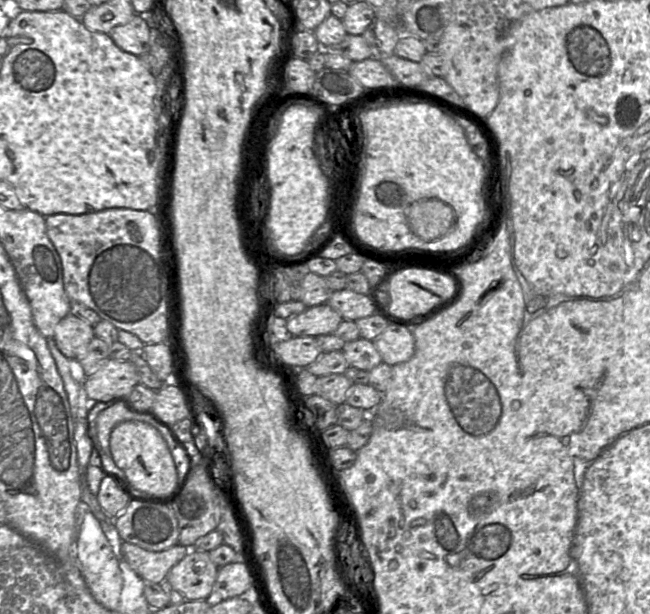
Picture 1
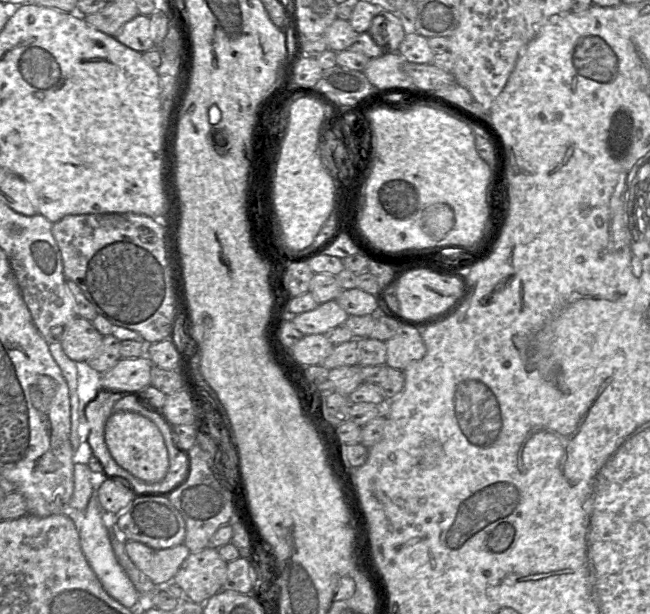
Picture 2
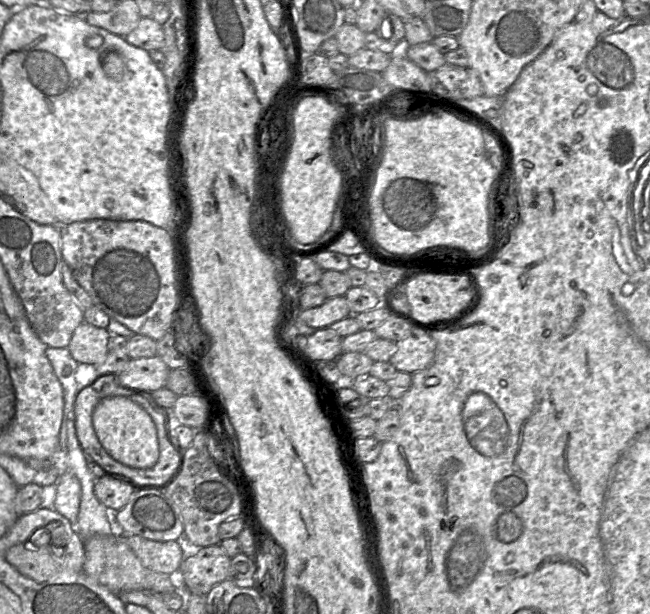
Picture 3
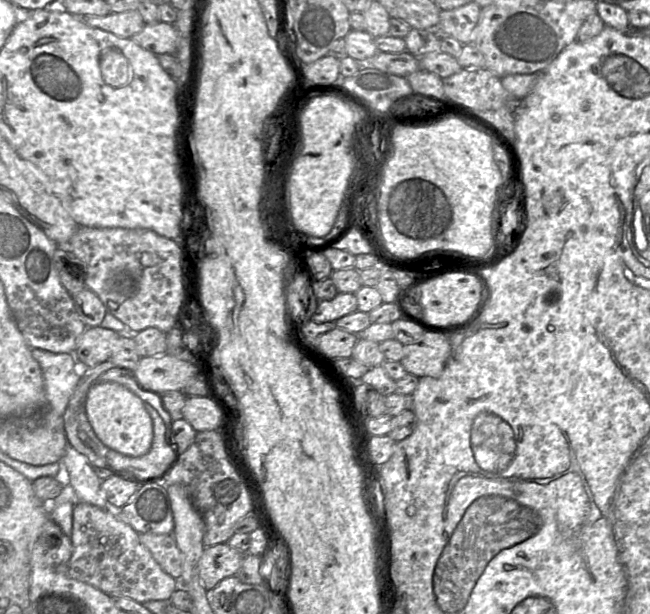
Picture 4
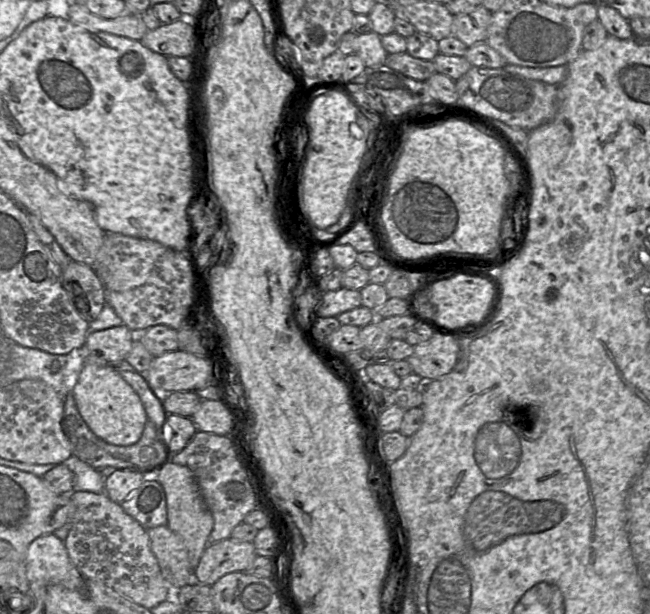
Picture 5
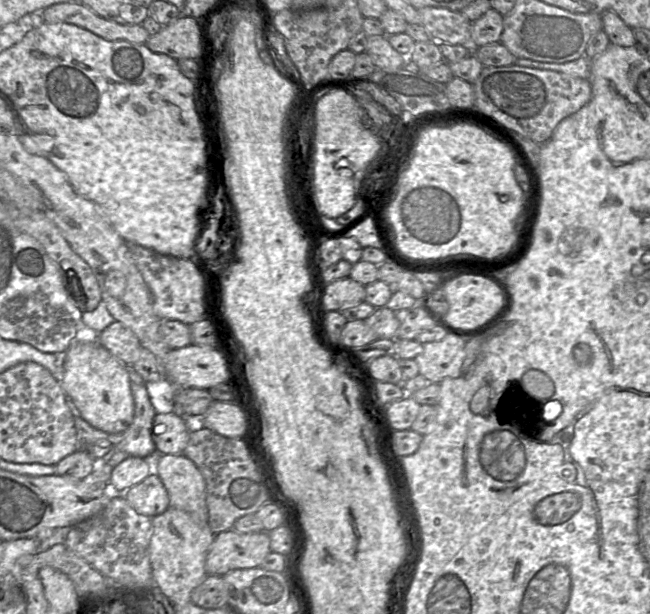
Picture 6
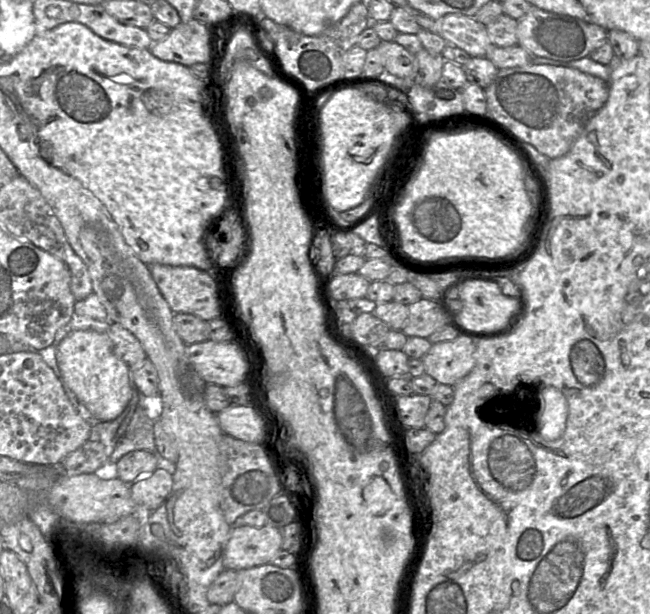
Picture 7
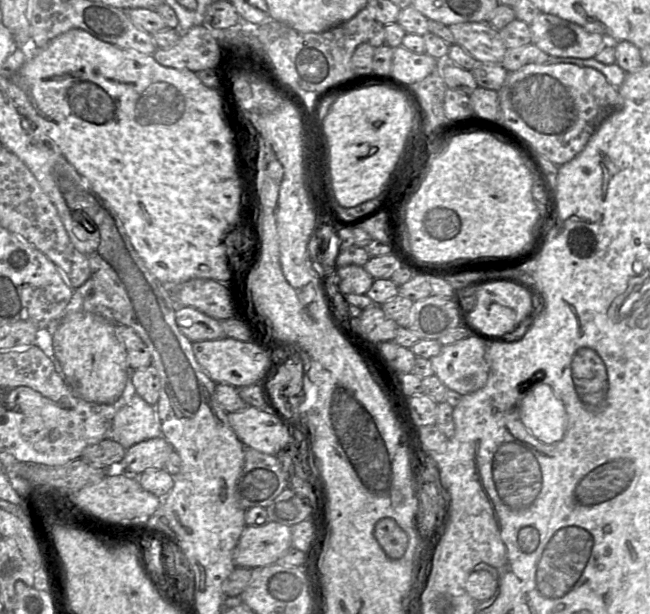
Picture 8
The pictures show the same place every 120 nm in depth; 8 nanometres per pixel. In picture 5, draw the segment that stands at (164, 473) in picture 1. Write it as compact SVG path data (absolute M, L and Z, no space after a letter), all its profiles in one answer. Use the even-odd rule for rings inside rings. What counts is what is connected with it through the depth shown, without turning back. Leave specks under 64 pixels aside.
M87 361L72 390L78 411L92 432L104 441L129 446L137 443L147 422L147 414L141 399L110 364Z

